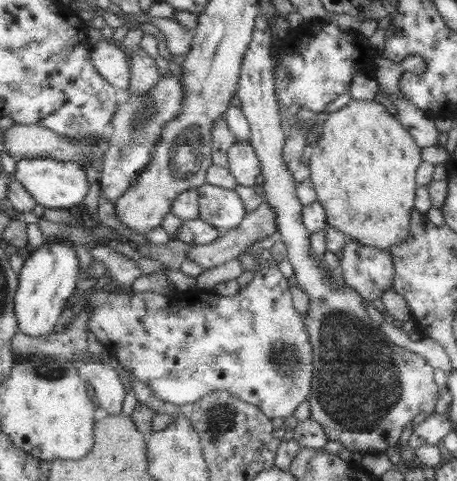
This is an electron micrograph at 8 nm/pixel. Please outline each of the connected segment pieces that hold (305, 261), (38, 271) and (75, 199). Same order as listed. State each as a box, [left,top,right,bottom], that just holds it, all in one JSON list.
[[237,15,437,454],[15,241,81,336],[13,158,91,209]]

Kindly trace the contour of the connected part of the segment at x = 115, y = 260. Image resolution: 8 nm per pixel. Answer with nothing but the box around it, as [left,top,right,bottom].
[91,246,141,296]

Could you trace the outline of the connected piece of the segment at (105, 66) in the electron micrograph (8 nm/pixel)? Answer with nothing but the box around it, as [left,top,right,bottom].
[91,40,131,91]

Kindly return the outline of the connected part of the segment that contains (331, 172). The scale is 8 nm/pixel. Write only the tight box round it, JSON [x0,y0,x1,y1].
[306,99,421,250]

